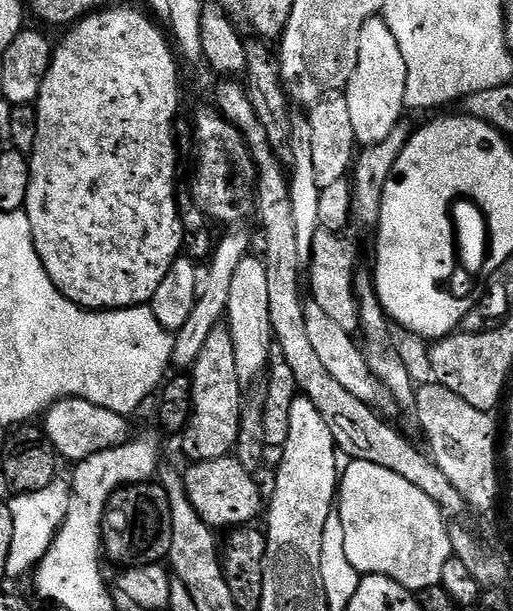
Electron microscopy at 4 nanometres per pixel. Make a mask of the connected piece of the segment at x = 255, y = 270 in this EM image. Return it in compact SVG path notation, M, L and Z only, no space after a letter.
M245 257L233 272L233 281L229 284L229 305L225 316L225 326L233 337L233 353L237 360L237 377L240 384L250 384L252 379L260 378L266 372L267 362L271 356L273 336L269 321L269 277L267 264L262 258Z

